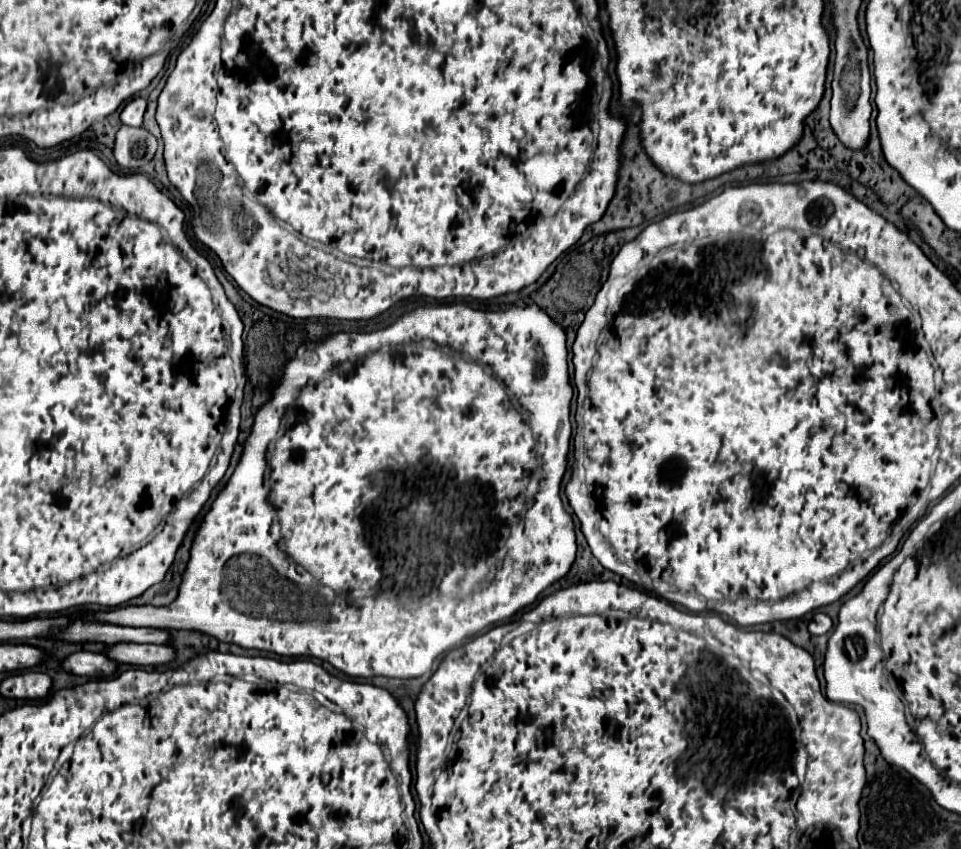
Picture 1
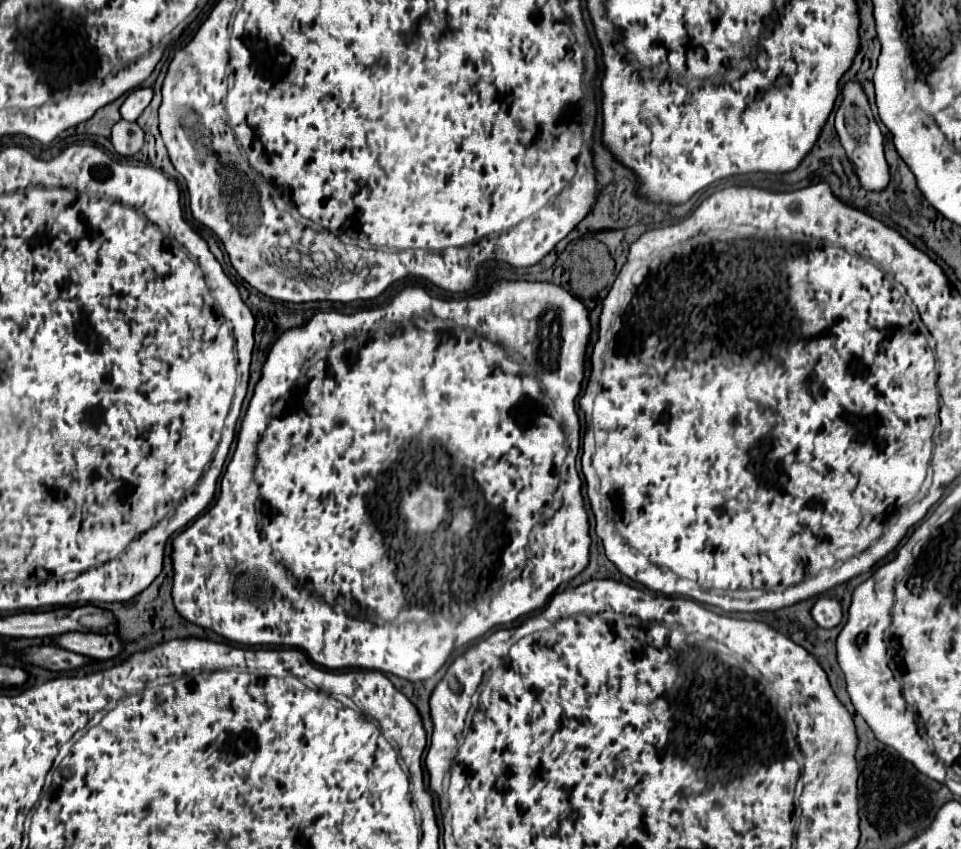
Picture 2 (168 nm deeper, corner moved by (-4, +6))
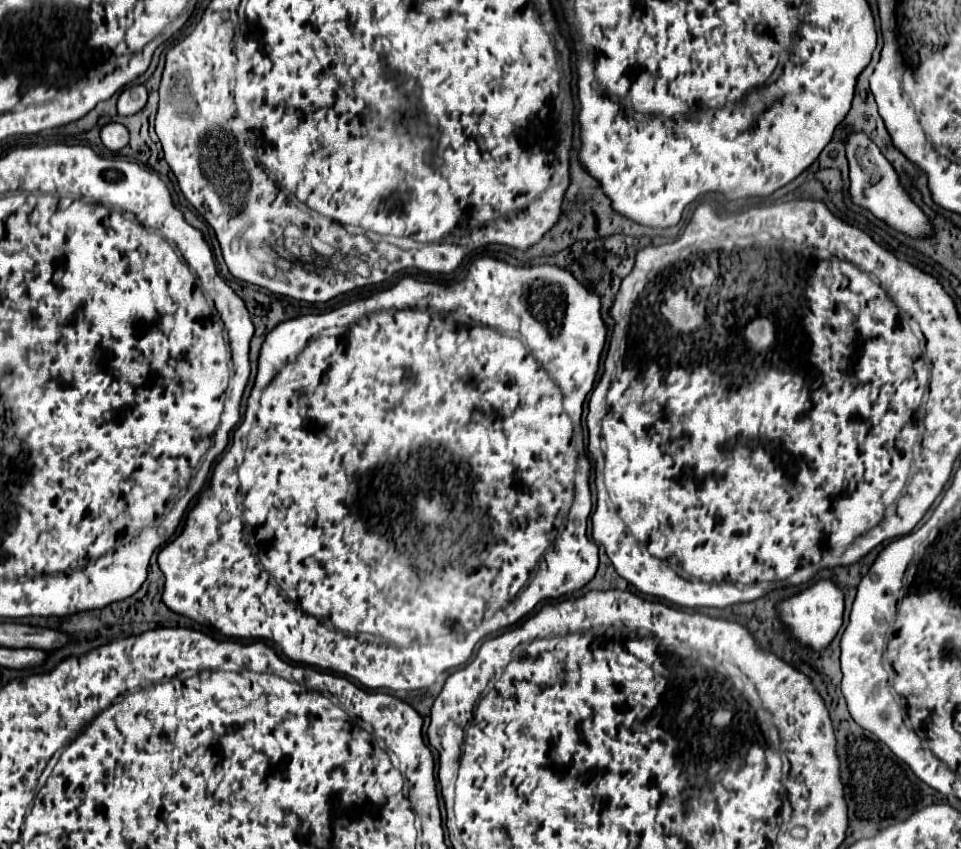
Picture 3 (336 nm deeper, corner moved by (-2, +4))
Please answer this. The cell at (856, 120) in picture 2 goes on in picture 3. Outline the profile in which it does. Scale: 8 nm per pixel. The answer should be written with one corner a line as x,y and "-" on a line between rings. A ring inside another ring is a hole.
862,131
848,133
846,159
850,165
850,195
856,205
872,211
878,219
886,221
888,225
892,225
894,229
898,229
910,237
932,235
932,225
930,225
928,217
920,211
918,205
912,203
910,195
904,189
900,189
900,181
898,181
894,167
880,153
878,145
870,137
866,137
866,133
862,133

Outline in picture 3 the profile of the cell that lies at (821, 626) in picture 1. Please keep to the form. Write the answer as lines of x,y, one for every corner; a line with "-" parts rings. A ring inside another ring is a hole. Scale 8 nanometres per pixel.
818,581
812,587
808,587
806,591
794,595
790,599
790,603
788,603
788,611
786,611
786,601
782,601
778,605
778,611
780,611
780,619
784,621
784,625
788,623
792,627
794,635
802,643
806,643
806,645
814,647
816,651
820,651
820,649
824,649
834,639
834,635
842,627
844,595
842,595
842,591
832,581

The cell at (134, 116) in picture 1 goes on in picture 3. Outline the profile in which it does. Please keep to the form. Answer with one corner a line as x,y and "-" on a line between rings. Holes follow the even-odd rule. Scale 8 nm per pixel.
134,85
134,87
120,93
120,97
118,97
118,115
122,115
122,117
134,115
134,113
144,109
146,101
148,101
146,87
144,85

